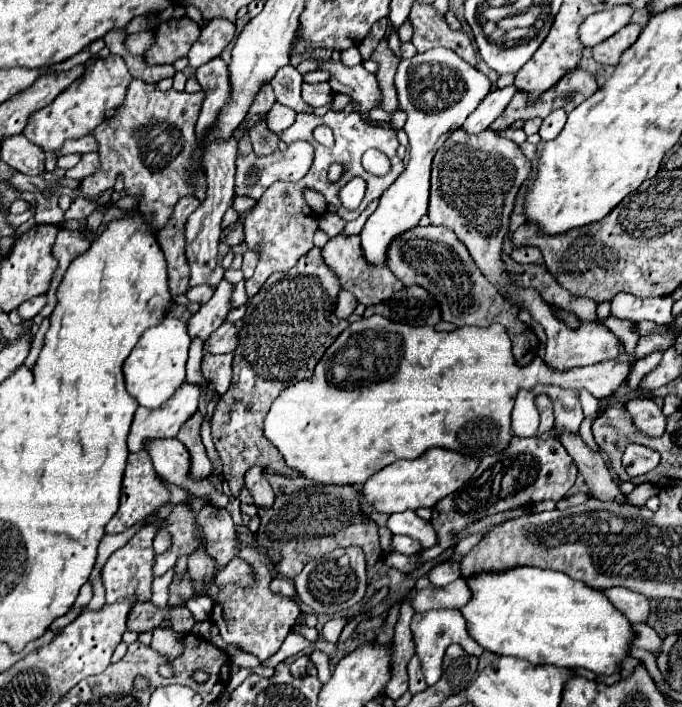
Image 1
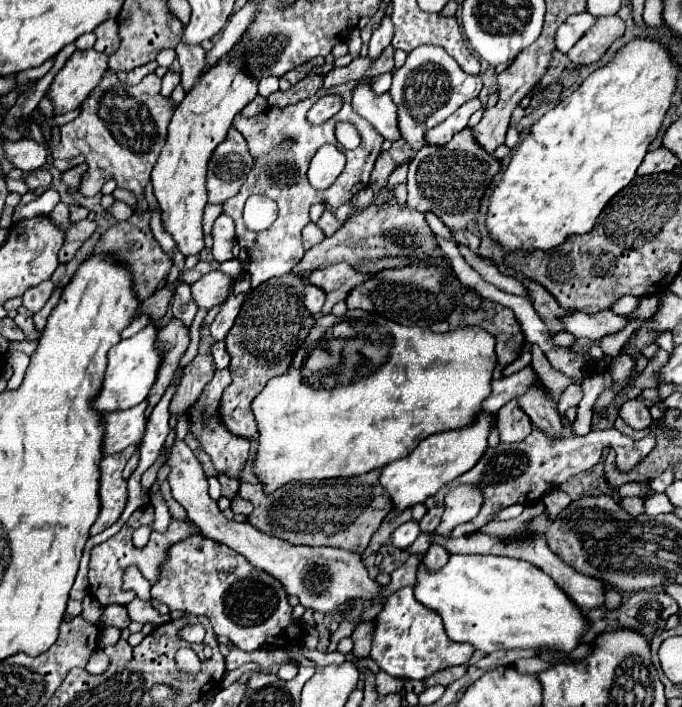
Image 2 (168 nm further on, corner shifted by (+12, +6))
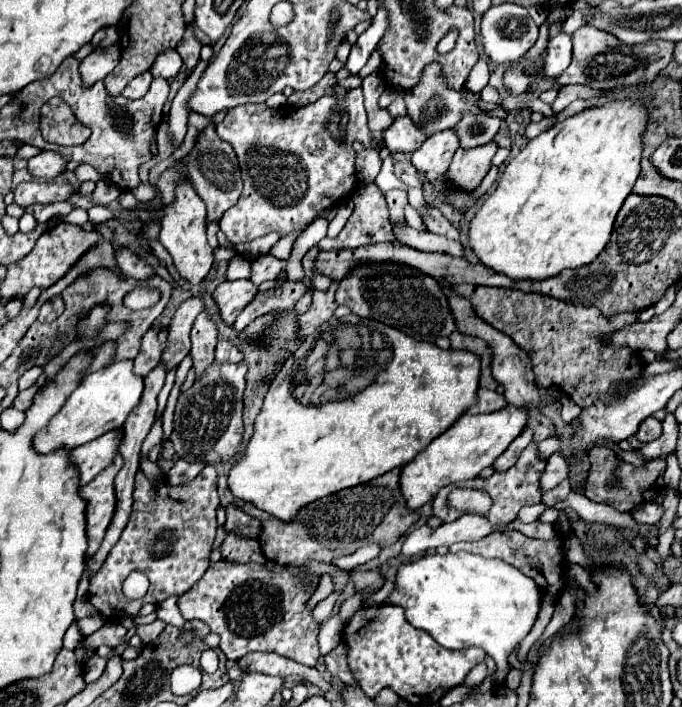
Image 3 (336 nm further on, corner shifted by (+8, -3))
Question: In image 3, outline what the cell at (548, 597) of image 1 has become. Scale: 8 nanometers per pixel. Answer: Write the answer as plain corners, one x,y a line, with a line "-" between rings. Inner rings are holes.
434,554
402,564
396,588
386,598
404,608
412,626
426,630
448,650
470,646
482,648
498,666
498,674
508,672
508,656
516,652
532,630
542,604
540,586
514,566
500,560
486,560
476,554

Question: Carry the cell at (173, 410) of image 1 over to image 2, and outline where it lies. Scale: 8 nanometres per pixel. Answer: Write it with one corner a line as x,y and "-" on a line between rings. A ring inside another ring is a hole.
146,401
128,409
128,411
114,411
104,417
104,445
102,453
112,455
128,445
138,445
146,433

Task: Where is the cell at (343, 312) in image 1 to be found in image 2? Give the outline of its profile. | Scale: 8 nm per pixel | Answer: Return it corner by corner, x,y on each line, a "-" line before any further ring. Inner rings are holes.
306,285
304,287
304,293
302,293
302,301
304,301
304,307
312,313
312,315
318,315
322,305
324,305
324,291
314,287
314,285

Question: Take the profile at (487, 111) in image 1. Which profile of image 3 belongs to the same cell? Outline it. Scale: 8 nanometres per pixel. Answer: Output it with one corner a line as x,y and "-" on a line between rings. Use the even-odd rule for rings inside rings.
442,130
440,134
426,138
426,142
412,154
412,164
416,170
424,172
428,180
438,180
448,170
458,148
460,138
456,130

